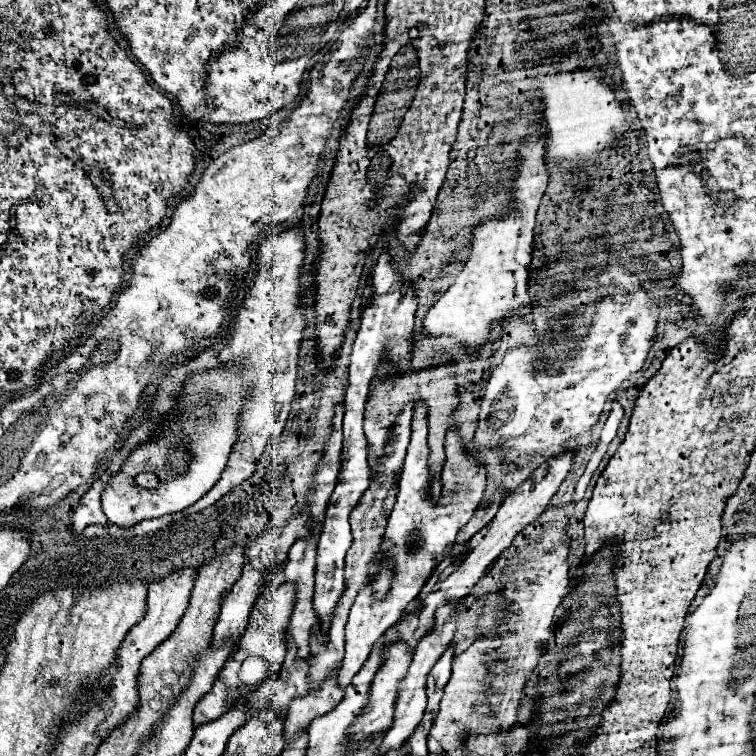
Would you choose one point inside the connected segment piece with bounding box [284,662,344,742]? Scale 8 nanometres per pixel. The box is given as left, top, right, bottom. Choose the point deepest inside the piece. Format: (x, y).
(325, 697)

